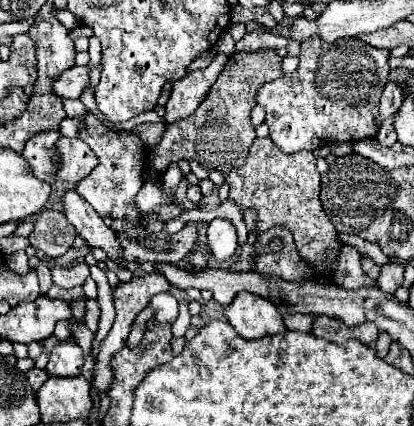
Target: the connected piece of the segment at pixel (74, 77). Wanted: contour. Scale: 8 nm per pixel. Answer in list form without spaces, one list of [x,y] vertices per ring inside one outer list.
[[[75,66],[67,72],[63,72],[63,76],[59,80],[55,80],[55,92],[59,96],[71,98],[71,100],[77,100],[87,86],[89,86],[89,68],[87,66]]]

